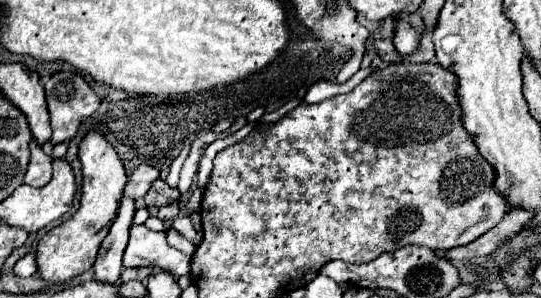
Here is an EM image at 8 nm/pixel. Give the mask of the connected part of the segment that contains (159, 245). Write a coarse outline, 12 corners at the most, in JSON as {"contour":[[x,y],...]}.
{"contour":[[131,228],[125,268],[159,268],[177,278],[191,258],[165,232]]}

